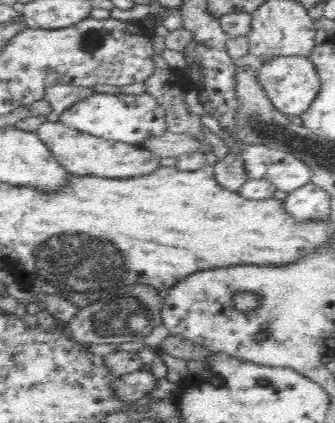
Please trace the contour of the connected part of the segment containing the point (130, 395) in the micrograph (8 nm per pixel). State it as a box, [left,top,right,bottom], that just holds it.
[111,371,157,401]

